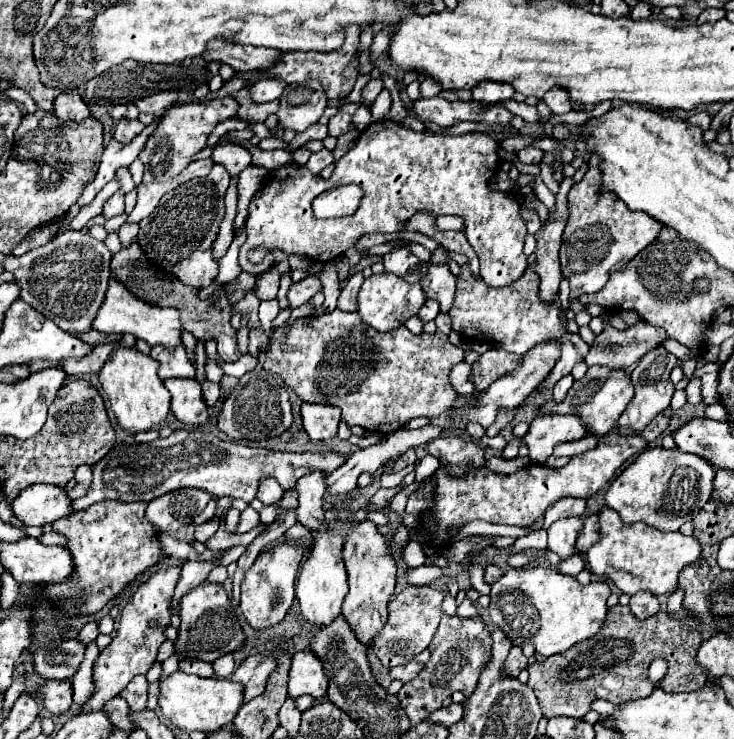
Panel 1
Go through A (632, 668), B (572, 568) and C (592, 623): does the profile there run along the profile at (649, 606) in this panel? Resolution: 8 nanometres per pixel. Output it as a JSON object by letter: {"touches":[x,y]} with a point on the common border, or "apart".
{"A":{"touches":[642,618]},"B":"apart","C":"apart"}

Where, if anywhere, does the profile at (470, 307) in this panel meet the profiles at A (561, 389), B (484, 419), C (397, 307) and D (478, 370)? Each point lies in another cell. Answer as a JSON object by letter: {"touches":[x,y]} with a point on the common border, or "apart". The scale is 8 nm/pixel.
{"A":{"touches":[559,379]},"B":{"touches":[558,358]},"C":"apart","D":{"touches":[511,352]}}

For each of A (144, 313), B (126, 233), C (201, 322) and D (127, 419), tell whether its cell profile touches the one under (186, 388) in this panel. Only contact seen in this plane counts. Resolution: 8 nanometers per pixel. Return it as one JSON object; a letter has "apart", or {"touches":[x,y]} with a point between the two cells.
{"A":"apart","B":"apart","C":"apart","D":{"touches":[170,394]}}

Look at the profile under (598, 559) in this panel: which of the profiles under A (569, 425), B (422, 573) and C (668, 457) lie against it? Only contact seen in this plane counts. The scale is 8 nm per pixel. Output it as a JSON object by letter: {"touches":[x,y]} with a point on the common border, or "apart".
{"A":"apart","B":"apart","C":{"touches":[638,521]}}

